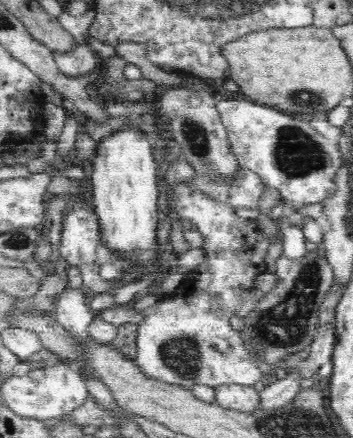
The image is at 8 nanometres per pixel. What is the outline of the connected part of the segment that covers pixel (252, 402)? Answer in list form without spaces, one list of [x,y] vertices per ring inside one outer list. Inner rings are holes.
[[[222,385],[214,390],[217,395],[216,403],[223,408],[252,413],[261,406],[260,394],[253,386]]]

